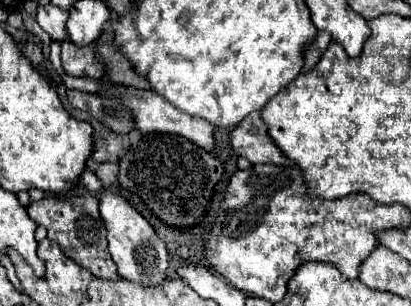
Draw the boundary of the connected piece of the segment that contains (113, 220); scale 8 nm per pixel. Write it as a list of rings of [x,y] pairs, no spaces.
[[[105,190],[101,194],[99,212],[107,226],[107,240],[109,240],[109,254],[117,264],[117,272],[121,278],[129,282],[139,282],[143,286],[157,286],[167,278],[169,268],[169,254],[165,244],[155,234],[153,226],[117,192]]]

